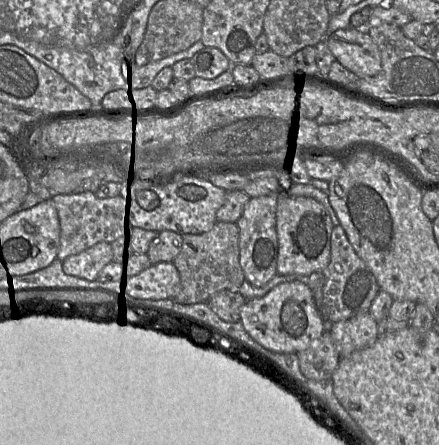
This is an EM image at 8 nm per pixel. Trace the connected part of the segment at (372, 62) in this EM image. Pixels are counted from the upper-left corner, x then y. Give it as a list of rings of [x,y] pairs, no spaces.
[[[338,29],[327,37],[336,61],[356,77],[376,76],[382,68],[378,46],[366,29]]]

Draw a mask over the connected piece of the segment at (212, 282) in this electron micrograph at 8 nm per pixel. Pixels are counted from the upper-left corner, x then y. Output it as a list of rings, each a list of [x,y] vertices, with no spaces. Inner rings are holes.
[[[217,221],[207,232],[181,235],[181,251],[172,261],[181,279],[181,290],[172,298],[174,302],[195,304],[207,302],[212,295],[222,290],[239,292],[245,277],[239,263],[239,230],[236,223]]]

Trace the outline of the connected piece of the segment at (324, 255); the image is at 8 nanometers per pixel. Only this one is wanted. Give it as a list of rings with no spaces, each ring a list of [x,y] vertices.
[[[279,192],[276,207],[278,238],[277,274],[309,277],[327,267],[330,261],[331,233],[334,225],[325,207],[307,196]]]

